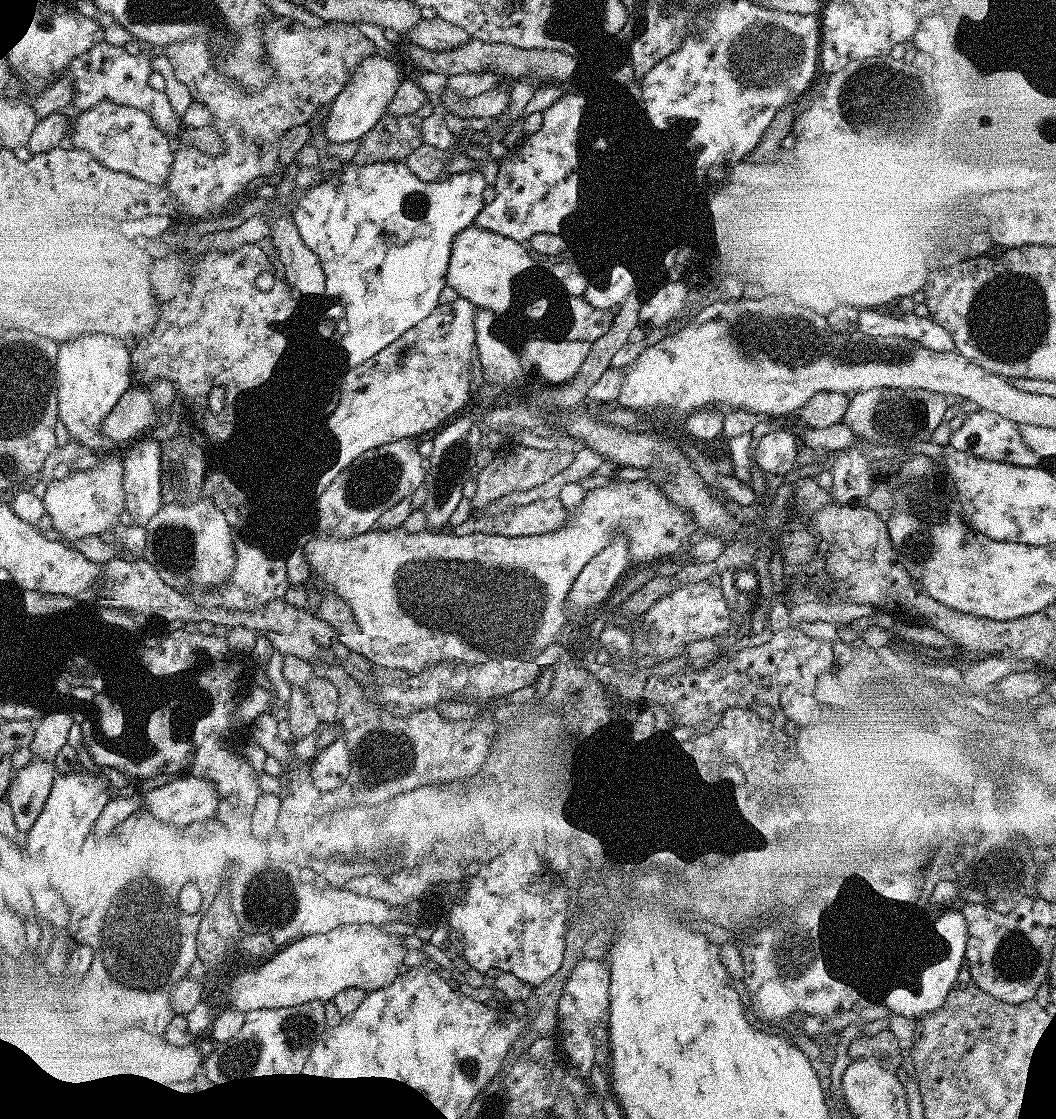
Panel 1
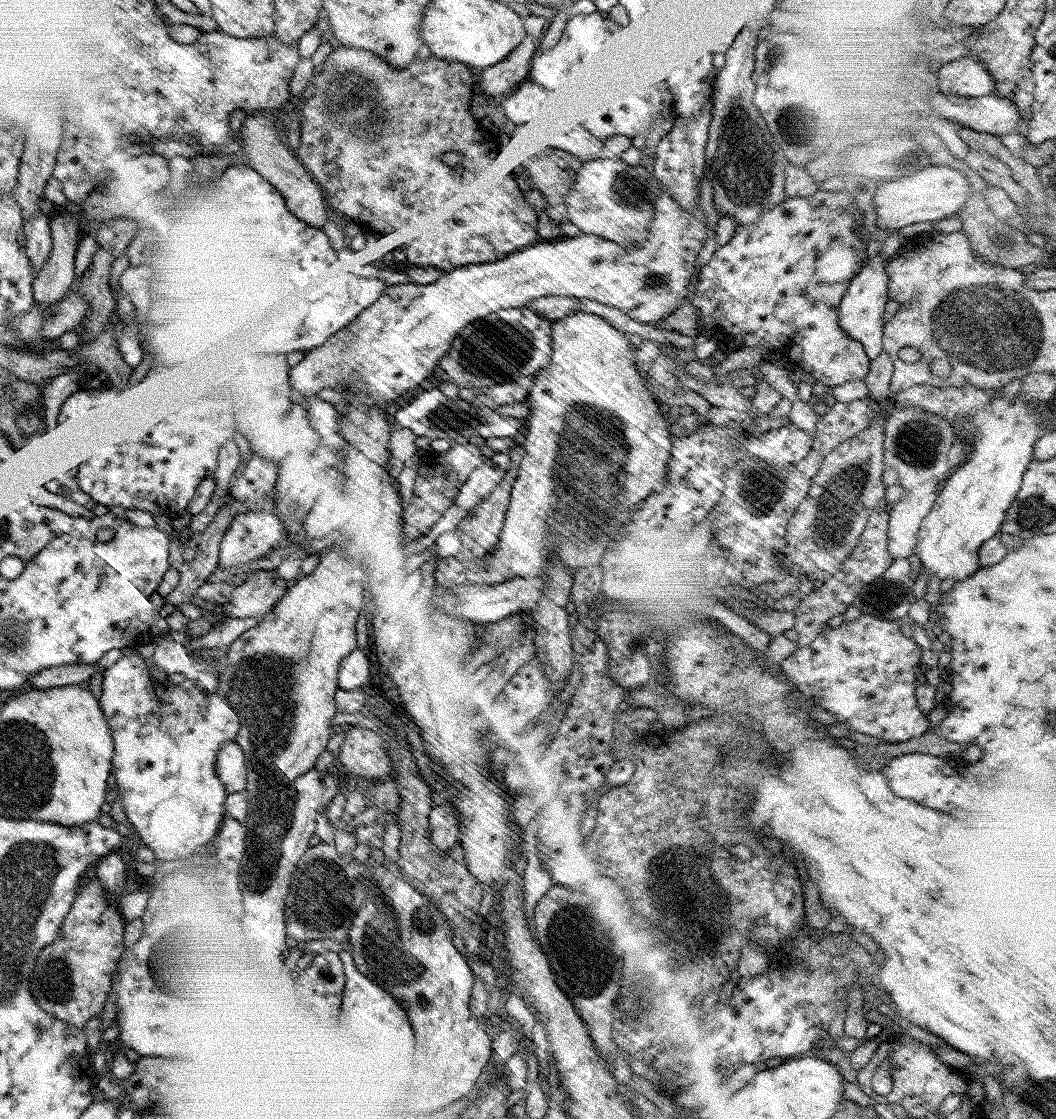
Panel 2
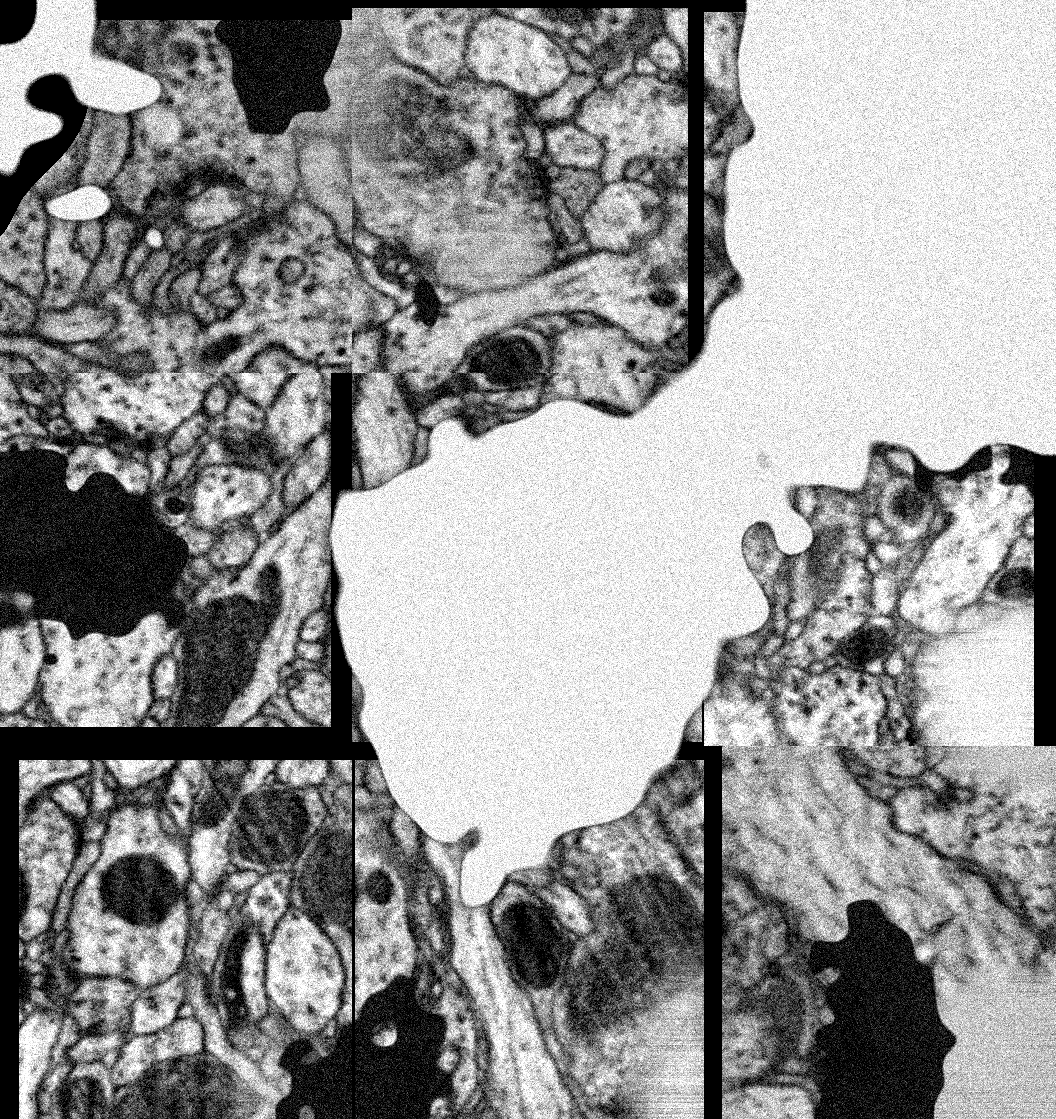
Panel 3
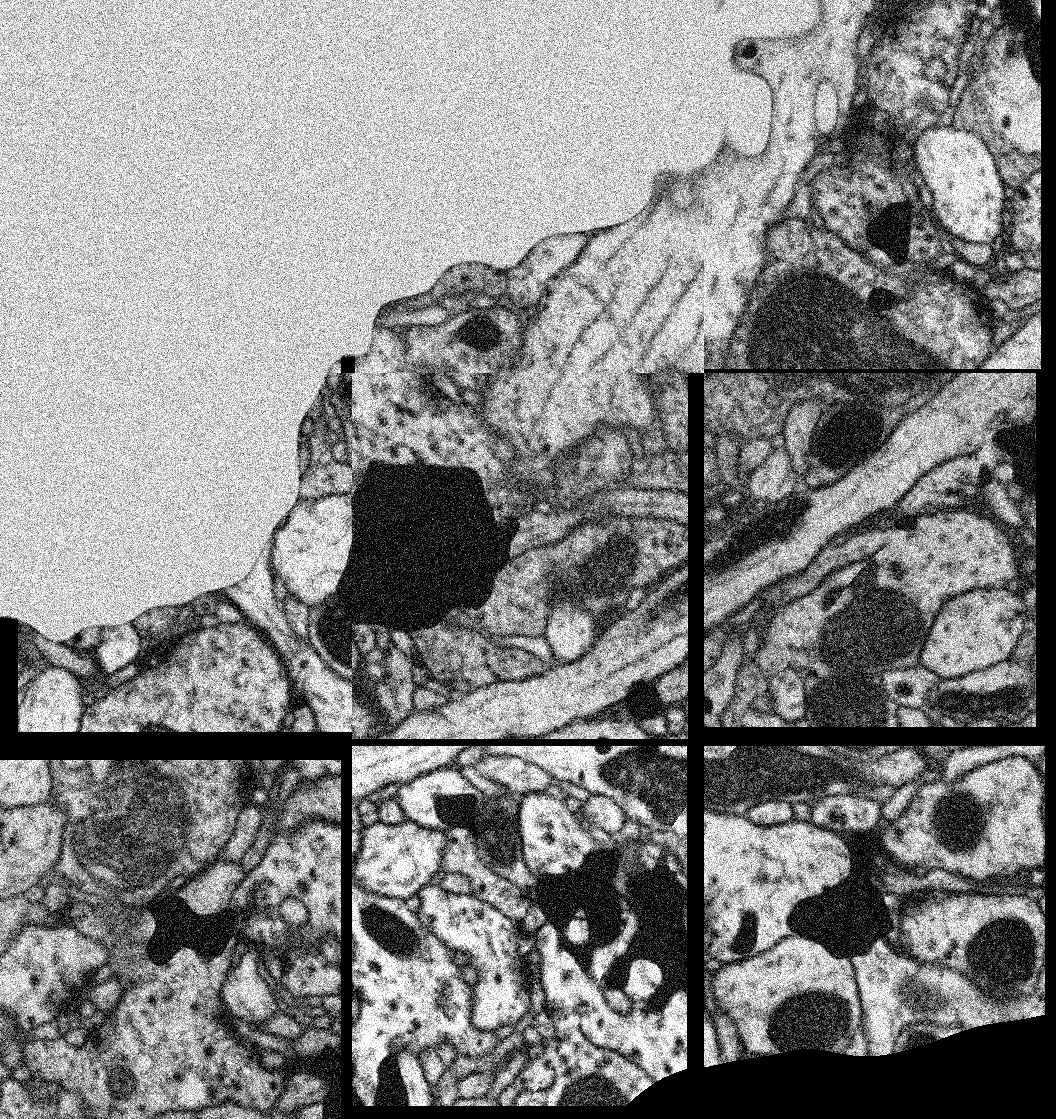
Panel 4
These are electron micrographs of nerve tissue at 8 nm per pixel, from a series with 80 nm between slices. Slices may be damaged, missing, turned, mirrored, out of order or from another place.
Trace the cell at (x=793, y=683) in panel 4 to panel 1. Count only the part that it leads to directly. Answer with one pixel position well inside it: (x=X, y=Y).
(x=822, y=411)

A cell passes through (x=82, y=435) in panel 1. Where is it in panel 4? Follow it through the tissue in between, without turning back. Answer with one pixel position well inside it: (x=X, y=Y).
(x=18, y=769)

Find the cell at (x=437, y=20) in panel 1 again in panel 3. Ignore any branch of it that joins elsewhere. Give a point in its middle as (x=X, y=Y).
(x=90, y=230)

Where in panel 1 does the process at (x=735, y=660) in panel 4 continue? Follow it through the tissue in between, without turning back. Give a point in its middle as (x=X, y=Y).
(x=777, y=452)

